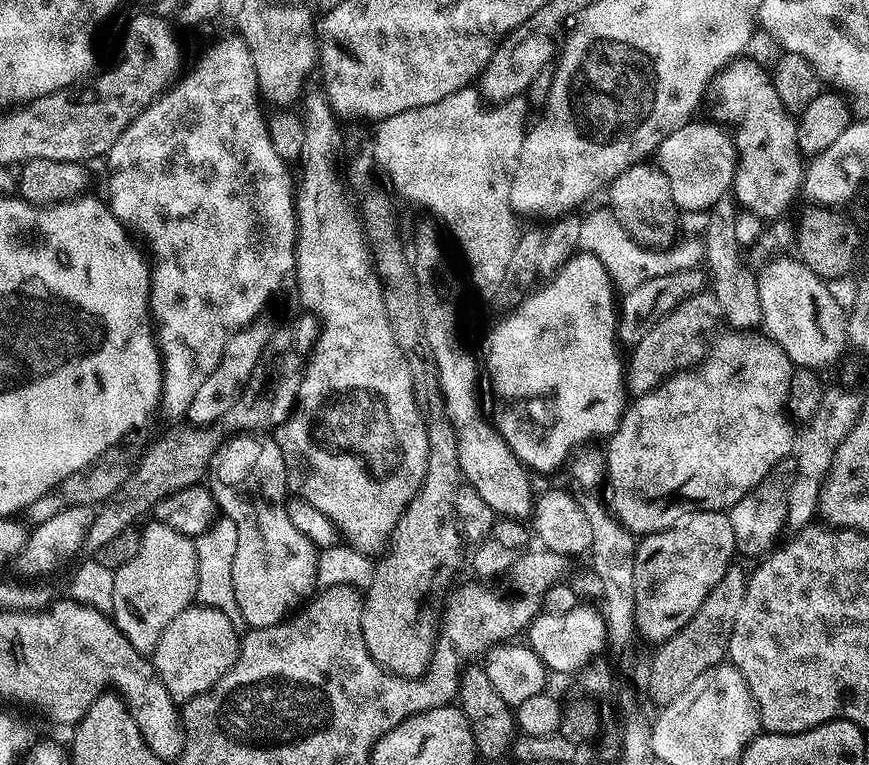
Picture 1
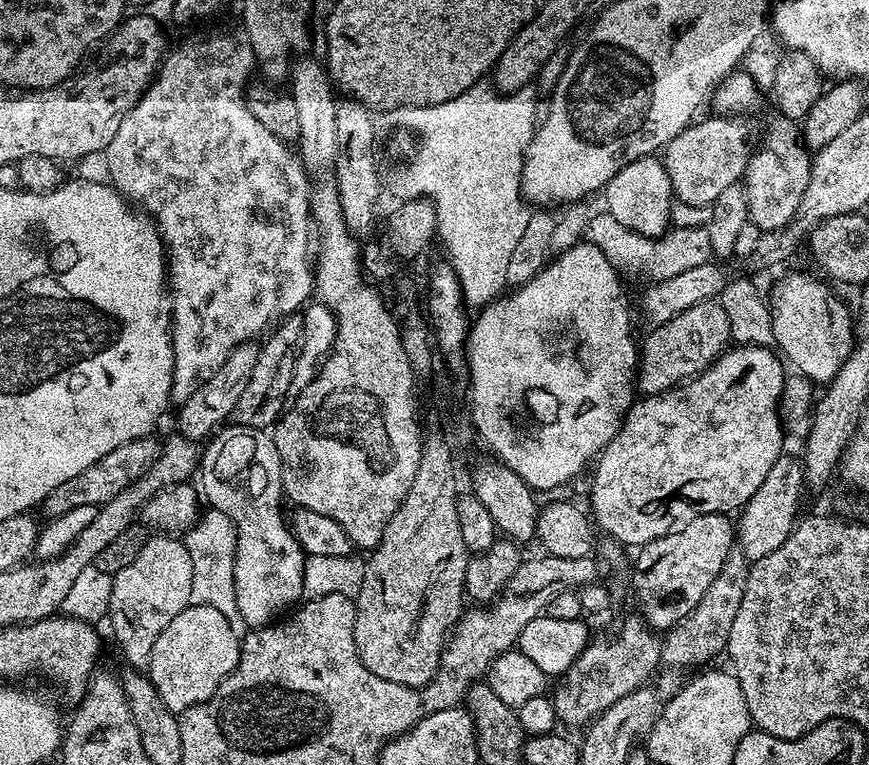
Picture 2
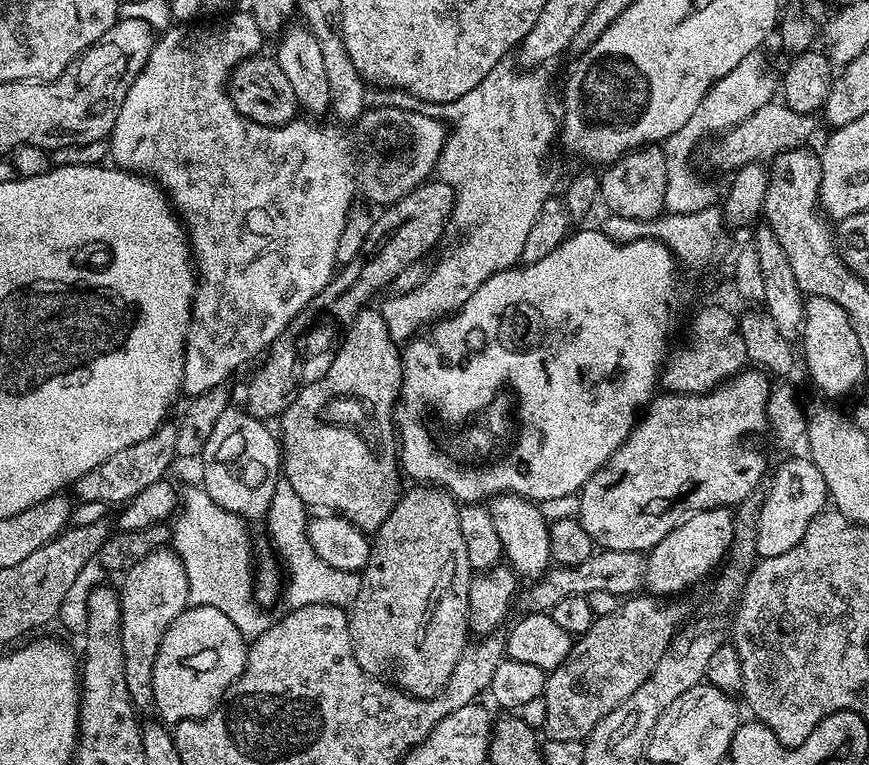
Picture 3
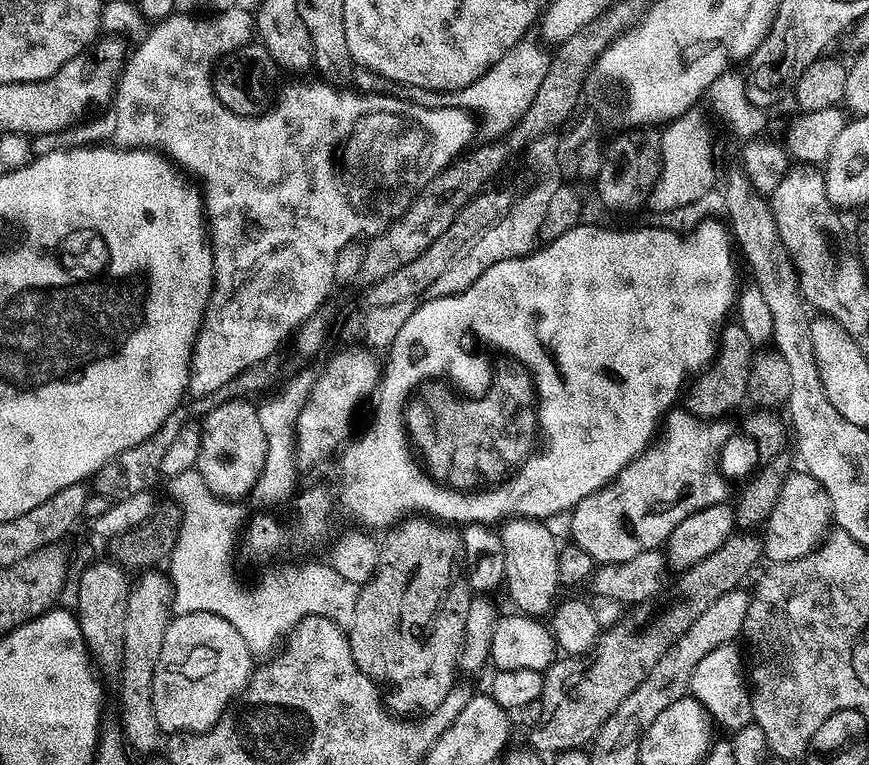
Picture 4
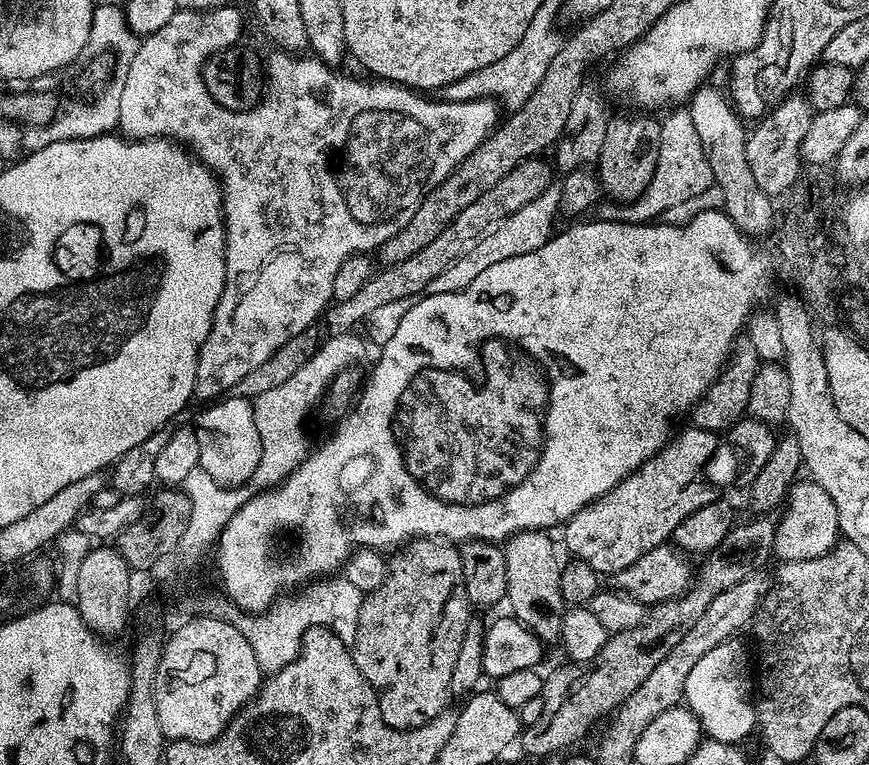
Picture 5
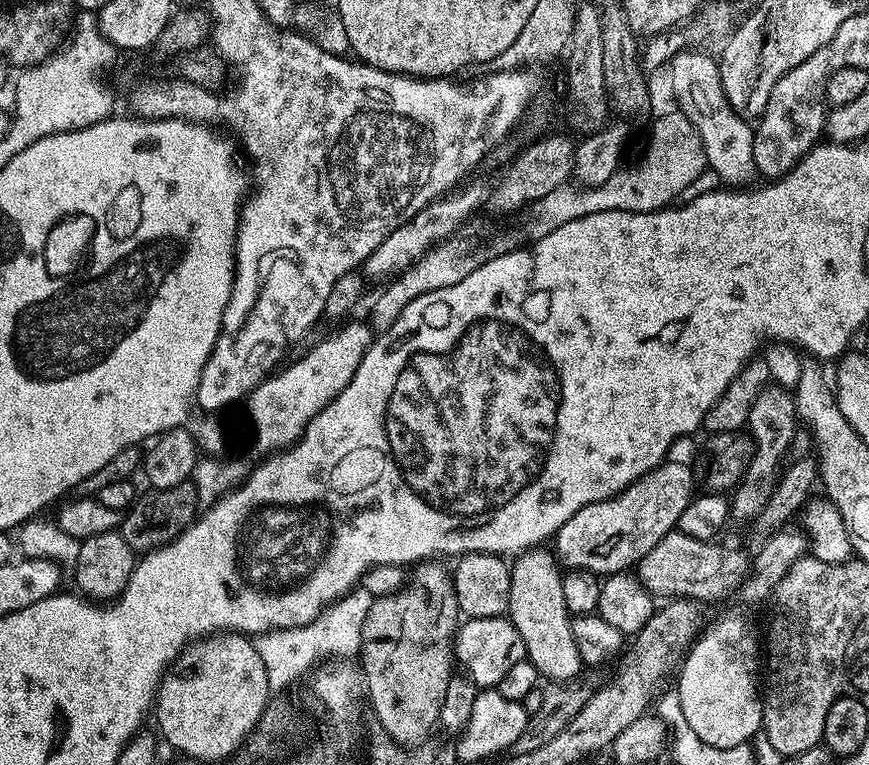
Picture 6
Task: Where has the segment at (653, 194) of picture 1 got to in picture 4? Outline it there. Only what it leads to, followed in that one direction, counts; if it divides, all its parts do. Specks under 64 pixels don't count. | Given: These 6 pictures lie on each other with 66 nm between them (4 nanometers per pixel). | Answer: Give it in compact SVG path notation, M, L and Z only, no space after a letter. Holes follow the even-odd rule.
M629 130L615 137L612 145L607 145L604 165L596 175L594 187L600 200L616 212L632 212L644 208L652 187L660 177L660 132L656 130Z

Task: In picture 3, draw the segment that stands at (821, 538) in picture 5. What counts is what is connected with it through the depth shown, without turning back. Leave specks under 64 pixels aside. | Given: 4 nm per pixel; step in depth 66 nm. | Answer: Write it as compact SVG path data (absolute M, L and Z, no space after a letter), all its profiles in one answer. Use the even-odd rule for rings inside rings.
M801 456L782 461L772 476L772 485L764 492L756 534L756 554L760 560L778 558L778 554L794 550L794 546L802 542L806 526L810 526L810 522L814 522L816 515L825 511L829 503L828 487L818 466L814 466L811 459Z

